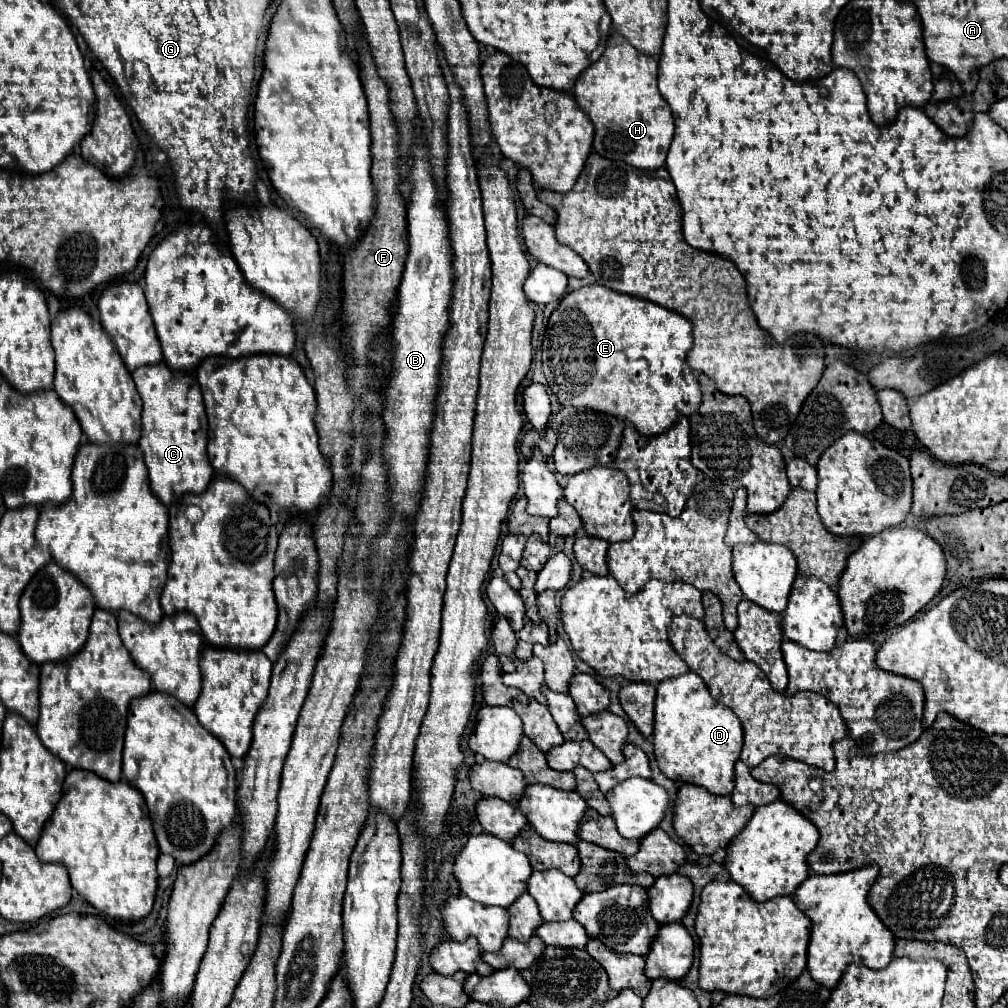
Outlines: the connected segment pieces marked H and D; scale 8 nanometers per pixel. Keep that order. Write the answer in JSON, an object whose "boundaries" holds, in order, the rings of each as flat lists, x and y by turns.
{"boundaries":[[[613,34,603,56,591,64,573,88,579,108,595,126,593,150,641,170,659,170,673,140,673,114,657,88,657,60,637,52,623,36]],[[687,672,673,680,663,680,657,686,653,748,657,766,669,780,695,784,717,796,729,796,735,788,735,762,739,760,743,748,743,728,739,724,739,718,729,708,717,704,717,700,709,696,705,682,697,674]]]}

